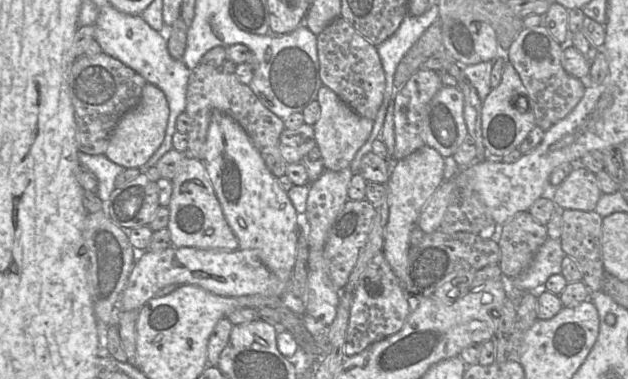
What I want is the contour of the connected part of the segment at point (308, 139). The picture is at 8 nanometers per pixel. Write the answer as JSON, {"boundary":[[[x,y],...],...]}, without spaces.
{"boundary":[[[305,122],[295,129],[284,129],[279,137],[279,150],[288,163],[299,163],[316,146],[313,126]]]}

